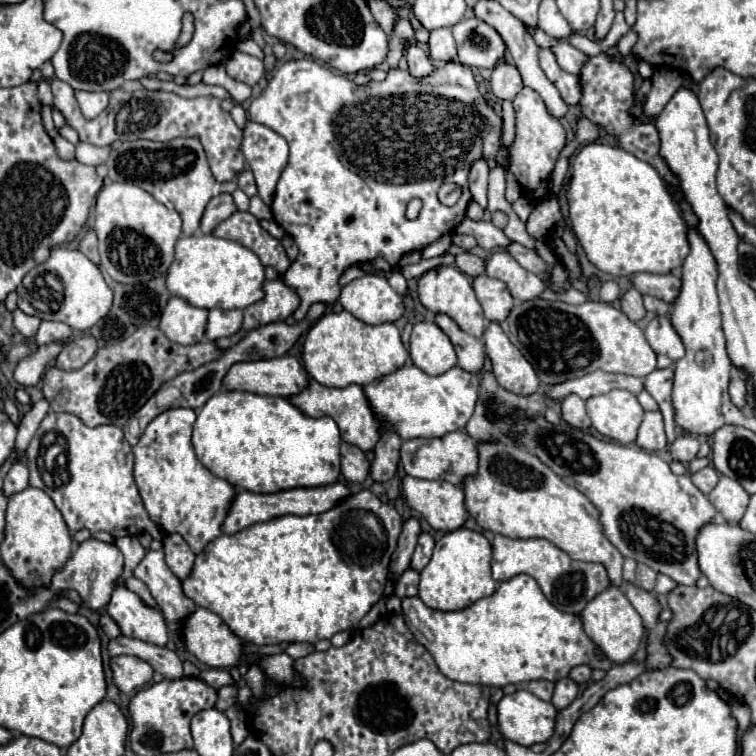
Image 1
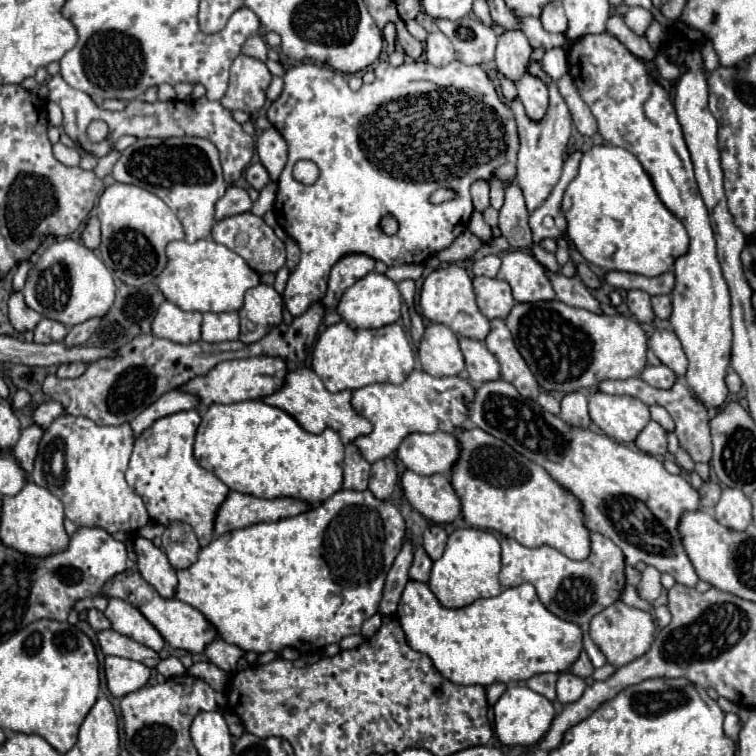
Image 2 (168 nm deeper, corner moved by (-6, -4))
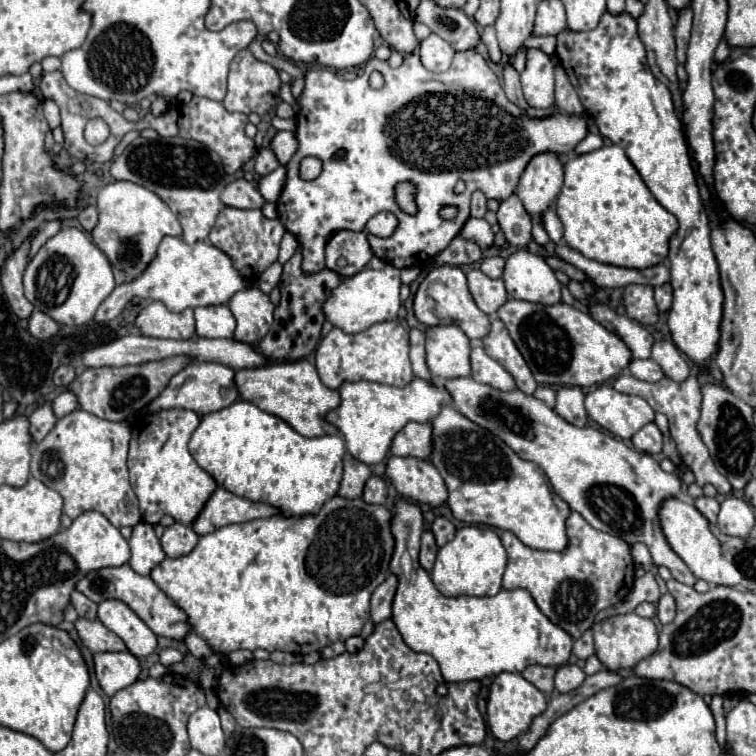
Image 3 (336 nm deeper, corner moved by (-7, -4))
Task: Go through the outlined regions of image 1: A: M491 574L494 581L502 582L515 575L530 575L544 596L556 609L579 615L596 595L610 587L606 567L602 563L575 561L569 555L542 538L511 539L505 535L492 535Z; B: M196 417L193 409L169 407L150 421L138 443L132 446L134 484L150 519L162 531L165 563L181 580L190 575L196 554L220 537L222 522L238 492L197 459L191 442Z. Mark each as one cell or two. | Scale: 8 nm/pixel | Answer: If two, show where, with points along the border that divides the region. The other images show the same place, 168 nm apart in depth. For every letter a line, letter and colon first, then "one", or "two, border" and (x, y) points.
A: one
B: two, border (162, 533), (177, 532), (195, 554)

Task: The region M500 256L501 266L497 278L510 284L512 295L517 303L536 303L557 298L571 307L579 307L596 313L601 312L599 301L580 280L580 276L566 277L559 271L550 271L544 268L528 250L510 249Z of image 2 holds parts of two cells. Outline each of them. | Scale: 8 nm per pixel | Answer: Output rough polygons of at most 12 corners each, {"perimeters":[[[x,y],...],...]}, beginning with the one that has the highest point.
{"perimeters":[[[528,250],[501,254],[497,278],[517,303],[556,298],[545,268]],[[545,268],[562,303],[601,312],[599,301],[580,280]]]}

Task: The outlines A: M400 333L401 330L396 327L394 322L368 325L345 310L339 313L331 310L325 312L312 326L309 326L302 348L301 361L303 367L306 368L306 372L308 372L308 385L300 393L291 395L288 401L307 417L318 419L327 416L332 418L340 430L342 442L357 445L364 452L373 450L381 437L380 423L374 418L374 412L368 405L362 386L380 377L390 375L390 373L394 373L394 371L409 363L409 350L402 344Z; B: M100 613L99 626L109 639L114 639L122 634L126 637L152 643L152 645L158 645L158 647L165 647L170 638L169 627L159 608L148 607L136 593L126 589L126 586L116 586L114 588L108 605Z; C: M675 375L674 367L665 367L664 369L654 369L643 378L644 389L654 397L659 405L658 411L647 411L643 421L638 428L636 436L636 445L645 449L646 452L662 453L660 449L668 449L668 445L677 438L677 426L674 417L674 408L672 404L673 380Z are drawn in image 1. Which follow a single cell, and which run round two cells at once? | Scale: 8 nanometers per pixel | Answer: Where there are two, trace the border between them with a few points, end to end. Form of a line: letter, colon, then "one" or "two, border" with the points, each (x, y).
A: two, border (309, 378), (313, 378), (321, 384), (330, 387), (343, 387), (353, 383), (361, 386)
B: two, border (104, 610), (114, 622), (121, 633)
C: two, border (660, 410), (663, 427), (668, 444)

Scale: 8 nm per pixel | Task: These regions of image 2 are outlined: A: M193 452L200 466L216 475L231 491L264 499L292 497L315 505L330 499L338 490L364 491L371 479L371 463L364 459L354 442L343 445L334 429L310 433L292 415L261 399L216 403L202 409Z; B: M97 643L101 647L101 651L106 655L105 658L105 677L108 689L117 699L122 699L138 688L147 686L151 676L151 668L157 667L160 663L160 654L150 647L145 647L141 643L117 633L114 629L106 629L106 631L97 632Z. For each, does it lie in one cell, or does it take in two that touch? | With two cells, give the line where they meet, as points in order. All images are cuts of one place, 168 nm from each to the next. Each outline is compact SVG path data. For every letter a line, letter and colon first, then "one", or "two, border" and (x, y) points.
A: two, border (345, 445), (342, 467), (341, 489)
B: two, border (106, 656), (114, 655), (131, 658), (142, 662), (150, 668)

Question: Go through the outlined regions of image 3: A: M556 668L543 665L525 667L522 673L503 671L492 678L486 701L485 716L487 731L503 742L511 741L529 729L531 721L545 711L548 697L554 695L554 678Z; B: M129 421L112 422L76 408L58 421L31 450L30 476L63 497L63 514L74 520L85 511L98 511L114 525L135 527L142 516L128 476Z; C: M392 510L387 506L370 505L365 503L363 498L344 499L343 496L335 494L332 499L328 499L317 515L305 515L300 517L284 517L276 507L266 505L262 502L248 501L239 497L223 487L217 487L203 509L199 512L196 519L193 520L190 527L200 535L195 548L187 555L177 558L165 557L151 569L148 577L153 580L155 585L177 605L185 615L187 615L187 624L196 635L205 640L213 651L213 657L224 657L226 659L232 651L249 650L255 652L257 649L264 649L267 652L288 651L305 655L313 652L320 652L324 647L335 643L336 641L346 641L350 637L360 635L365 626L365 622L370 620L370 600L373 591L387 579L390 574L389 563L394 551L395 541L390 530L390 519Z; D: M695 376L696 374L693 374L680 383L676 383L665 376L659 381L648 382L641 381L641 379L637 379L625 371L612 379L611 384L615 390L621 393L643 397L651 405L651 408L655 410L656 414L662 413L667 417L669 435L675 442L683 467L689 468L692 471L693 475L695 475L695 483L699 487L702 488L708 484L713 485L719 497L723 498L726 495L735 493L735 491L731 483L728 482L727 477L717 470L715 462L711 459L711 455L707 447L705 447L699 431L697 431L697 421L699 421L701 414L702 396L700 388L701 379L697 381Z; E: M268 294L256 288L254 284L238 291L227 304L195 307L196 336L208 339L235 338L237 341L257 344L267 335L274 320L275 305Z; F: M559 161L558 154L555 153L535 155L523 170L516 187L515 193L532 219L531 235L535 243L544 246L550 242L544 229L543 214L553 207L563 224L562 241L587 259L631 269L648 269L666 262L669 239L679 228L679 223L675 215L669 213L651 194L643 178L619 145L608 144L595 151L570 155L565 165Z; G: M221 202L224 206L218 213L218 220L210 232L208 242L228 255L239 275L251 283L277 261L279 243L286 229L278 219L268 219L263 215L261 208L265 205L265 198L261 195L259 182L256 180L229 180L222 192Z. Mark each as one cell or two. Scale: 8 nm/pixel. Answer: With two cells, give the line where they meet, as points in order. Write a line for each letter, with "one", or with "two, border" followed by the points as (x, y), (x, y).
A: two, border (519, 674), (533, 684), (547, 695)
B: one
C: two, border (279, 514), (255, 518), (245, 522), (225, 524), (200, 535)
D: one
E: two, border (227, 304), (235, 321), (232, 332), (233, 337)
F: two, border (563, 165), (563, 182), (553, 206)
G: two, border (224, 206), (242, 208), (260, 209)

